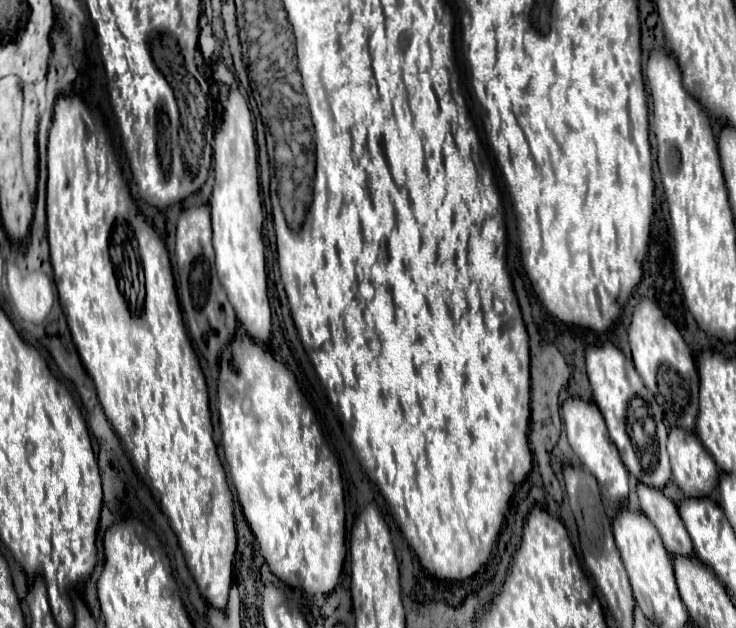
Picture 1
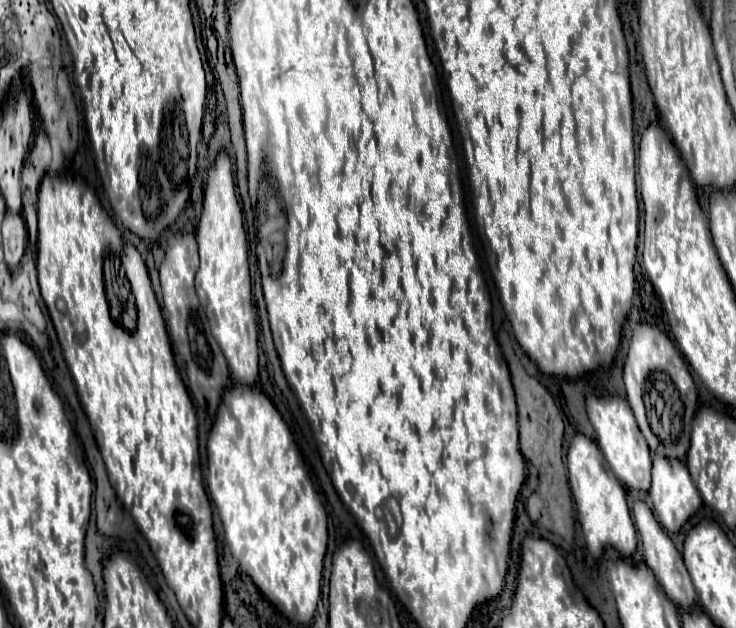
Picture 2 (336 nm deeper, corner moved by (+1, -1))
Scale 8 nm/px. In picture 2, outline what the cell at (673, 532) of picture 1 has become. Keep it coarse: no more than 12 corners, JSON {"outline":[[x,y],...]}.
{"outline":[[633,504],[645,562],[679,606],[697,604],[683,562],[653,510]]}

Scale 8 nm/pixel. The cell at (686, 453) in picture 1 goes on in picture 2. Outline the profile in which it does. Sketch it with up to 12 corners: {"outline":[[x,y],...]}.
{"outline":[[653,456],[649,496],[665,530],[701,506],[683,460]]}

